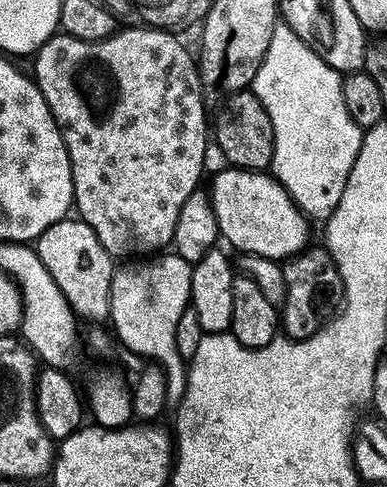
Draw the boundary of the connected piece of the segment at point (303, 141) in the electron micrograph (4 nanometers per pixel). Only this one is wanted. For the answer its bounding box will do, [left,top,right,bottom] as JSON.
[254,24,365,219]

